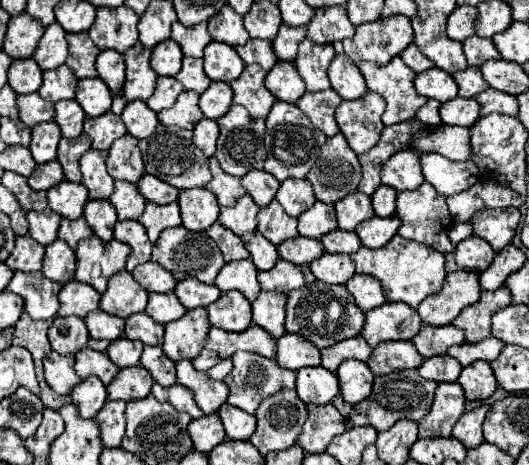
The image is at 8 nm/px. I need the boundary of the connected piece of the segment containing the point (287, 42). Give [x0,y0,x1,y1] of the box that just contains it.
[273,24,307,62]

